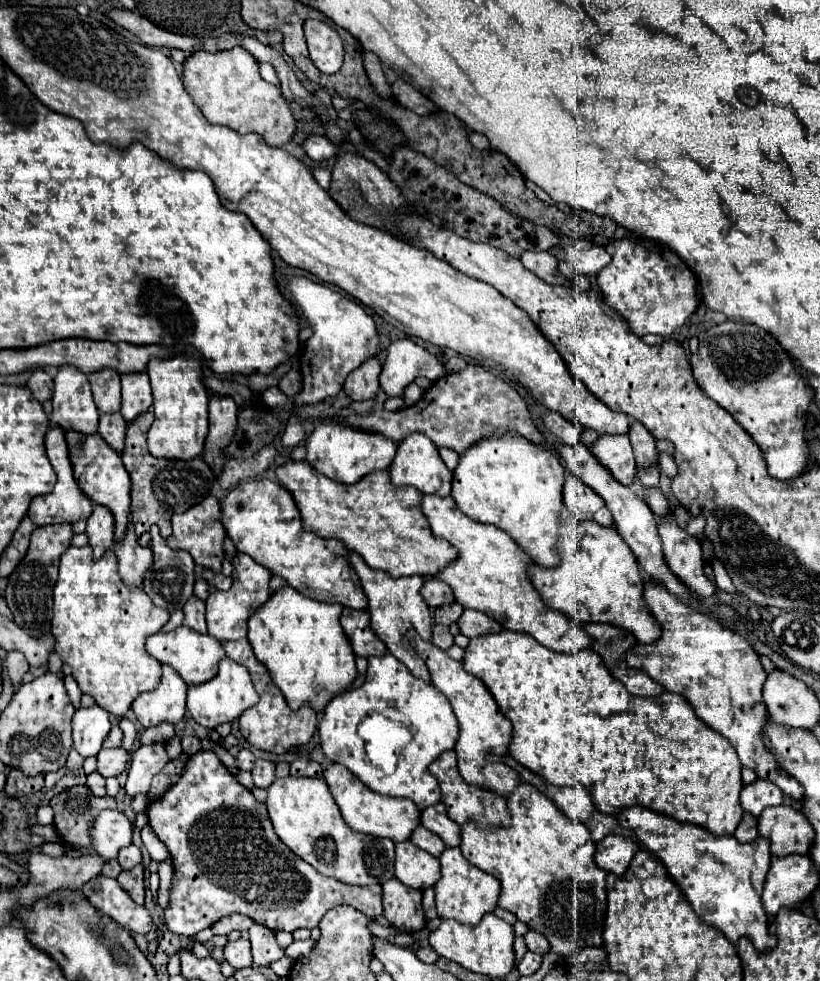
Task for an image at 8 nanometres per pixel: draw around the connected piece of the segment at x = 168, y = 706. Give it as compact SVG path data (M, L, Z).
M163 665L161 685L153 691L141 693L133 701L135 717L143 727L153 727L163 721L177 723L185 715L185 691L187 683L173 671L173 667Z

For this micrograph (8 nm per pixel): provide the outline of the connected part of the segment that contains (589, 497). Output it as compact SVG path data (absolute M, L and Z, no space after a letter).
M573 473L565 477L563 499L567 509L573 515L581 515L581 517L591 517L595 511L603 507L603 499L591 487L587 487L581 479L577 479L577 475Z

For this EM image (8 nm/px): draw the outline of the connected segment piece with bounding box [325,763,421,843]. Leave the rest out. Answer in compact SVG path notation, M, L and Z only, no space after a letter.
M329 765L325 769L325 781L333 793L335 803L339 805L339 811L345 819L345 823L359 833L369 833L375 837L389 837L391 841L399 843L399 841L407 841L411 837L411 833L419 827L419 819L421 819L421 811L417 809L417 805L411 799L399 799L399 797L385 797L379 795L375 791L371 791L369 787L365 787L351 771L347 771L347 767L343 765Z

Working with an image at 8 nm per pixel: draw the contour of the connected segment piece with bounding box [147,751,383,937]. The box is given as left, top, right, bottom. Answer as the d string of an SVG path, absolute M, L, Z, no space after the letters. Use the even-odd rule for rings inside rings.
M199 751L187 759L181 779L167 789L159 801L147 807L151 827L167 845L175 867L175 877L171 883L171 907L165 911L165 925L171 933L195 937L201 929L211 927L215 921L231 913L247 915L271 931L289 933L301 927L317 927L321 917L337 905L351 905L371 919L383 913L381 885L345 885L315 871L309 863L291 853L289 847L283 845L275 835L265 803L259 803L249 789L235 783L239 781L225 769L213 751Z

